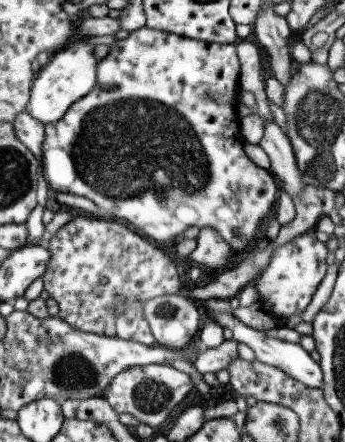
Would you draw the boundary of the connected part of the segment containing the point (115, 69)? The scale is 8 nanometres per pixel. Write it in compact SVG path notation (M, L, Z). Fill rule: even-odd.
M139 28L129 32L127 38L115 40L109 44L107 56L99 59L96 66L96 85L91 92L72 102L63 116L50 124L44 125L44 139L42 142L41 174L56 192L68 192L75 196L83 196L100 208L103 220L124 221L136 234L149 242L165 242L173 236L181 234L186 228L196 226L198 229L210 226L230 246L233 252L244 252L250 244L258 238L259 228L263 218L270 216L278 197L278 183L275 177L263 168L258 168L247 158L243 145L244 138L239 128L239 117L235 114L234 102L239 100L240 86L239 61L233 44L217 44L191 38L181 38L175 34L159 32L149 28ZM113 84L113 89L105 90L102 86ZM233 230L237 230L235 237Z

